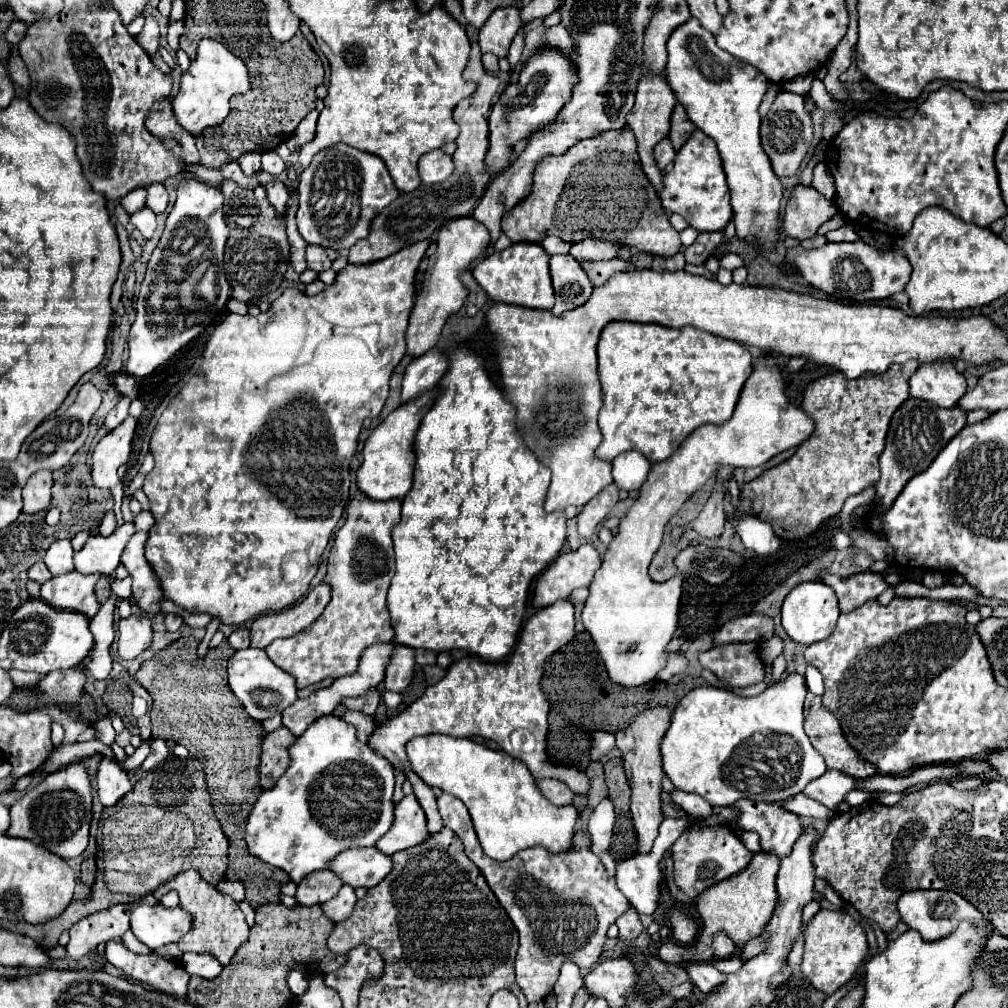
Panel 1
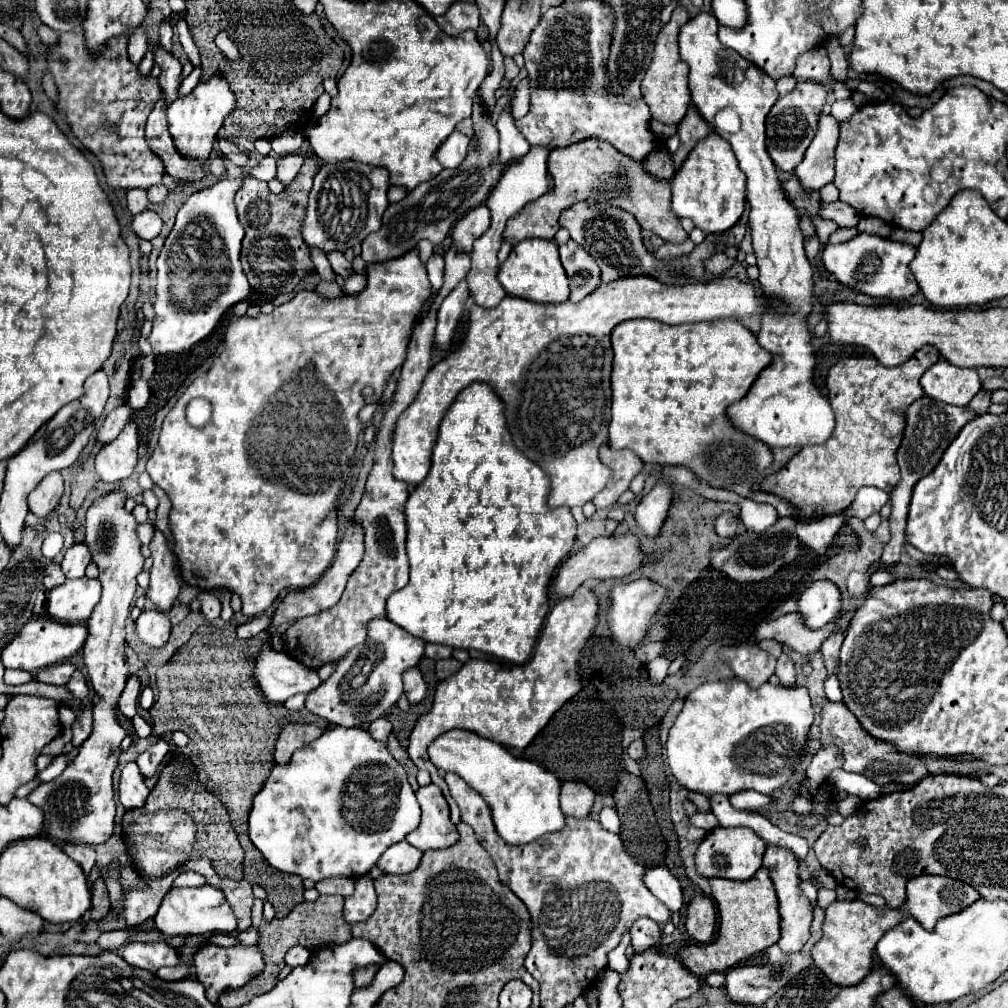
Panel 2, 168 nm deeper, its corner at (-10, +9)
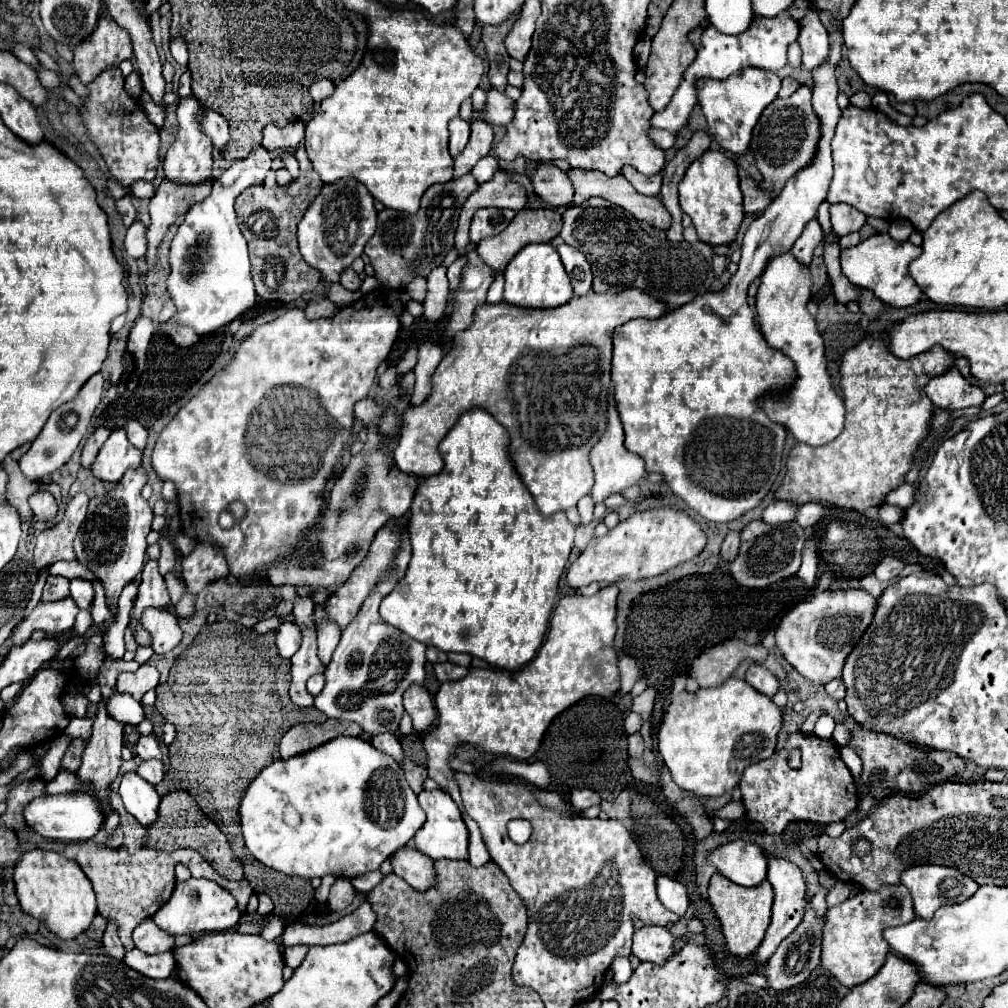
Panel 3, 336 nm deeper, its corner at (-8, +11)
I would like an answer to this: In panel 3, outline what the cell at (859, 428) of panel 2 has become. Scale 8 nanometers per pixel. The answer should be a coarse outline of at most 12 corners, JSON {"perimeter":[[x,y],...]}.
{"perimeter":[[935,346],[845,352],[845,430],[793,446],[777,500],[867,510],[931,432]]}

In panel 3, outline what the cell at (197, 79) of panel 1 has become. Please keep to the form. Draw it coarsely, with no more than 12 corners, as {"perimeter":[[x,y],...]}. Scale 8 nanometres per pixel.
{"perimeter":[[181,100],[165,178],[201,184],[211,176],[211,138],[197,122],[201,102]]}

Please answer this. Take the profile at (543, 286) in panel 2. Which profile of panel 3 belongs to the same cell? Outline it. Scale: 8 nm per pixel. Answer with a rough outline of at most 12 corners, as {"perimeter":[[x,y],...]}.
{"perimeter":[[527,244],[505,268],[503,302],[555,308],[573,298],[551,244]]}

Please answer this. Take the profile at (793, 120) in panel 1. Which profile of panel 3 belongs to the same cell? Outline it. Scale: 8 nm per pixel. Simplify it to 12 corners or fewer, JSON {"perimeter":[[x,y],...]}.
{"perimeter":[[811,88],[773,100],[753,128],[761,188],[773,198],[819,142]]}

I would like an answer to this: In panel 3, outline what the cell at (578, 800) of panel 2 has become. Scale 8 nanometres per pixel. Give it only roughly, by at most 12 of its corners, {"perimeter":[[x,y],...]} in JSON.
{"perimeter":[[589,788],[573,790],[569,800],[577,812],[601,804]]}

